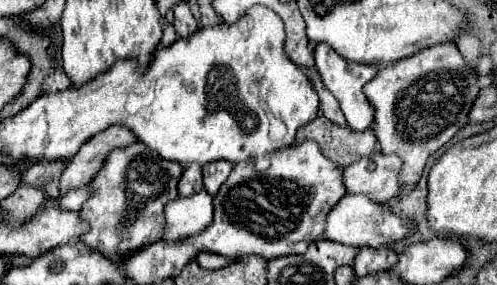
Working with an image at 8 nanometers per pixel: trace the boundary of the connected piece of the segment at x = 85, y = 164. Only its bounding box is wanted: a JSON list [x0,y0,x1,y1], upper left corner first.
[60,126,136,190]

